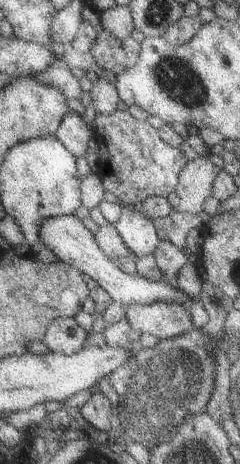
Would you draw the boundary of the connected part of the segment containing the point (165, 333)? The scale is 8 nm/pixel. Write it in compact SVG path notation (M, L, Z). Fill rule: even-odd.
M141 303L125 305L123 319L137 333L147 333L157 339L169 339L183 335L191 329L191 315L179 303Z

